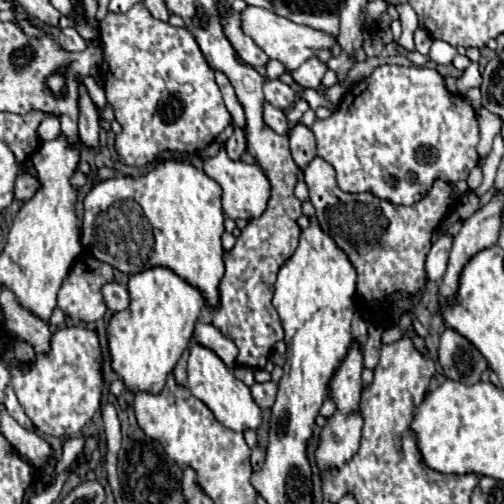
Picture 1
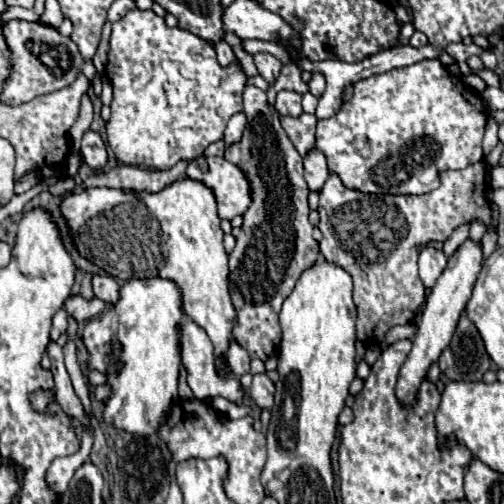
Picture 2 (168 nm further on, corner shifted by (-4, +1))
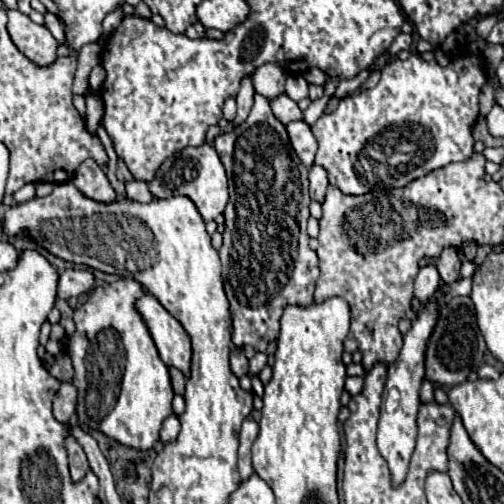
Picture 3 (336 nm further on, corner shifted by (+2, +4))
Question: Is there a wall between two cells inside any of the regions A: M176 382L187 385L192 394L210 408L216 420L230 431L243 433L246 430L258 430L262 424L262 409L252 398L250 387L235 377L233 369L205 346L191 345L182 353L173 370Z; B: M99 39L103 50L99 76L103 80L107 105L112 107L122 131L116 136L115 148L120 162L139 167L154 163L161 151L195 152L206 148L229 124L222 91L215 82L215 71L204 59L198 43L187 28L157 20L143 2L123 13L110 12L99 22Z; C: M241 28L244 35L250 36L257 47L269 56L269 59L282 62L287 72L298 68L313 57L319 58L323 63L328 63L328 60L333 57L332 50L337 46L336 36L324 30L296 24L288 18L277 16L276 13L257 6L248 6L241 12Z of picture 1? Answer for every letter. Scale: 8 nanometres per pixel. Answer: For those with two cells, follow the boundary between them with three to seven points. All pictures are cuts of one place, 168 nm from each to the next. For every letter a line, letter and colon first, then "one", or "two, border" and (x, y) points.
A: two, border (189, 349), (186, 362), (186, 383)
B: one
C: one

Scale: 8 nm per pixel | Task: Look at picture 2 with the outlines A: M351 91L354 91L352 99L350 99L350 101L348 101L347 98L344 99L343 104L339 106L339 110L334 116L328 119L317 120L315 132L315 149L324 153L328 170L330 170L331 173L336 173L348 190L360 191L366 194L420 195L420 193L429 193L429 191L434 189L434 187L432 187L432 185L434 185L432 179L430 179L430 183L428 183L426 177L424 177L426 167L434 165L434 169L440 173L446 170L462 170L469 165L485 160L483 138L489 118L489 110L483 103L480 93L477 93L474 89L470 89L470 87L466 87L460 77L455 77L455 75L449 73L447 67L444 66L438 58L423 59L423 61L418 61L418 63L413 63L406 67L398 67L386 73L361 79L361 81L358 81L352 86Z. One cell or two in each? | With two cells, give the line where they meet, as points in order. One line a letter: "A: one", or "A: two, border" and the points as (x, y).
A: one

